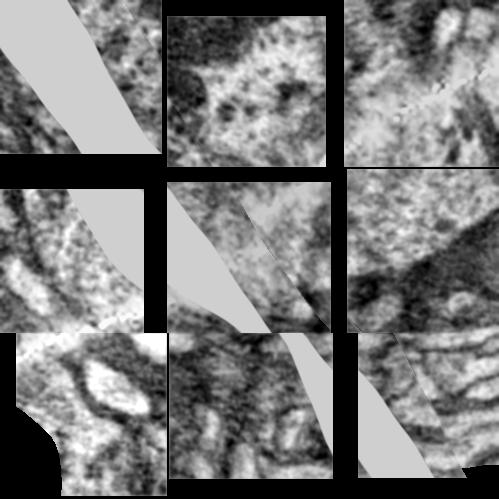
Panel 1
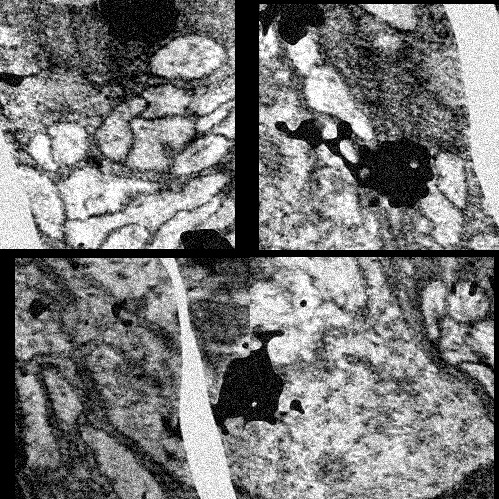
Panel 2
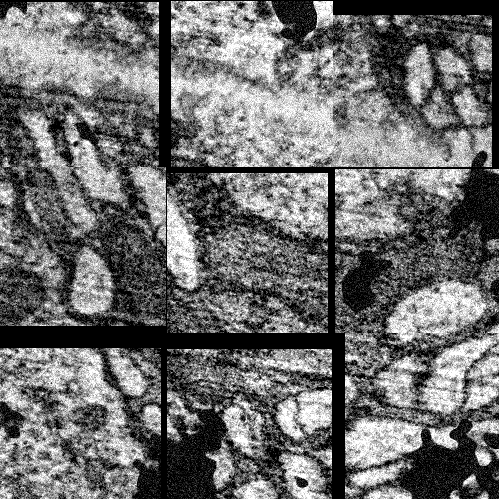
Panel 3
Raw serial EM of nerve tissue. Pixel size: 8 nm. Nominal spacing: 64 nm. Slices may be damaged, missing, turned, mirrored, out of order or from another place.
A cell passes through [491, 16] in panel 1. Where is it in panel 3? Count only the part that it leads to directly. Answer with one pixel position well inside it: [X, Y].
[454, 72]

